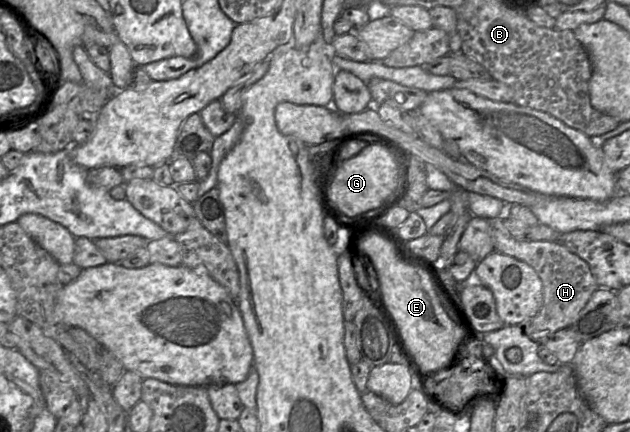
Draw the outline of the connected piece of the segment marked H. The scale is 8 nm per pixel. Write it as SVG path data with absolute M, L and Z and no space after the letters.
M494 226L494 249L527 263L542 282L543 304L540 311L524 324L519 324L524 333L539 345L543 345L555 332L569 328L599 288L589 265L559 241L520 241L511 237L500 226Z

